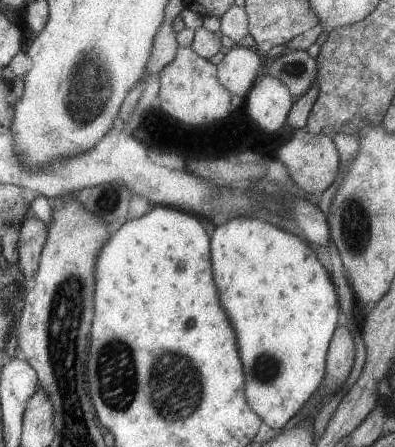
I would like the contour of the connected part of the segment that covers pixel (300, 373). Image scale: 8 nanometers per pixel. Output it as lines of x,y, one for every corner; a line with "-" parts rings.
237,216
229,219
225,225
216,226
211,235
211,259
213,259
214,280
221,305
226,310
231,325
235,327
235,333
241,335
241,359
244,364
244,371
247,379
245,395
248,403
262,417
263,423
269,425
276,431
280,431
290,425
294,416
299,413
306,401
315,393
321,385
321,379
325,377
325,357
328,357
330,349
329,341
334,337
333,331
337,329
339,319
339,303
335,295
335,287
331,283
329,273
317,259
317,253
303,241
303,237
297,231
291,231
269,221
249,216

